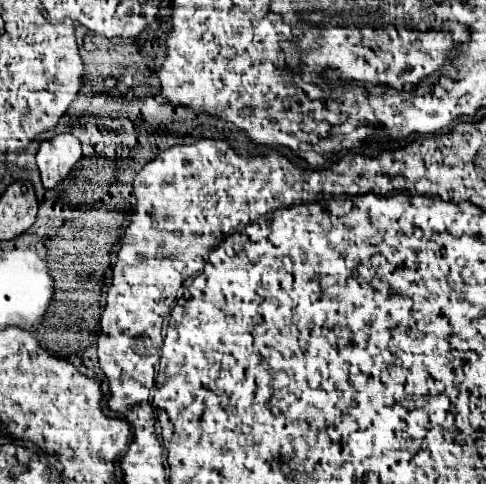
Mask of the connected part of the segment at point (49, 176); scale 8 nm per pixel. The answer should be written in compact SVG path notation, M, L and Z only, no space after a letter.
M58 134L52 140L42 142L36 154L36 162L42 174L44 188L56 188L64 178L68 178L68 174L80 158L82 146L72 134Z

